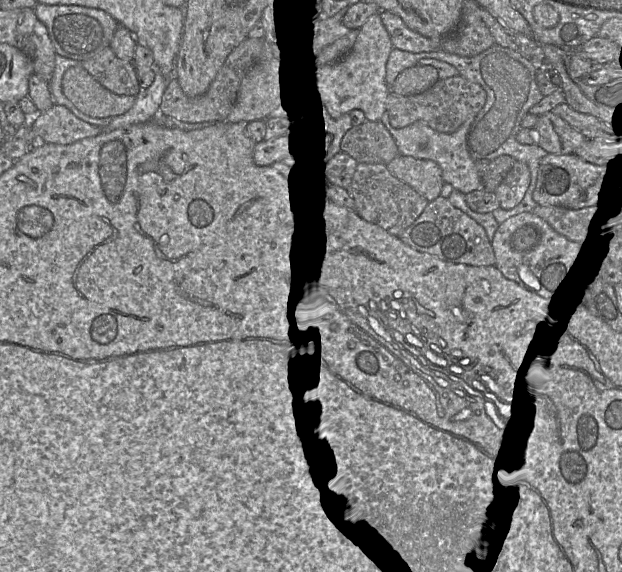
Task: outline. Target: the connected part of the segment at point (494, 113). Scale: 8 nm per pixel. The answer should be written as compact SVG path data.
M497 43L473 57L463 57L442 50L412 53L393 48L386 65L388 86L391 87L394 84L401 72L418 65L418 62L423 58L437 59L453 65L458 69L460 76L478 83L487 93L486 104L477 114L467 137L467 148L470 157L474 161L492 161L499 156L509 155L516 161L528 165L532 183L536 183L540 161L549 153L539 145L519 143L517 134L522 129L521 123L524 117L534 105L544 98L537 83L537 69L541 64L536 64L518 52Z

